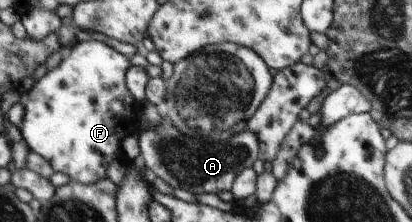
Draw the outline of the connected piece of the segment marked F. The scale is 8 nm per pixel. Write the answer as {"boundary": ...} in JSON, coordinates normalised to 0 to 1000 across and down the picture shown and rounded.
{"boundary":[[[233,180],[187,185],[172,216],[172,248],[90,360],[66,419],[56,468],[61,514],[51,554],[51,608],[75,680],[92,689],[124,734],[131,775],[148,770],[167,806],[221,833],[255,806],[260,752],[282,716],[294,635],[318,604],[337,604],[337,527],[345,468],[333,468],[306,387],[306,329],[316,279],[257,194]]]}

